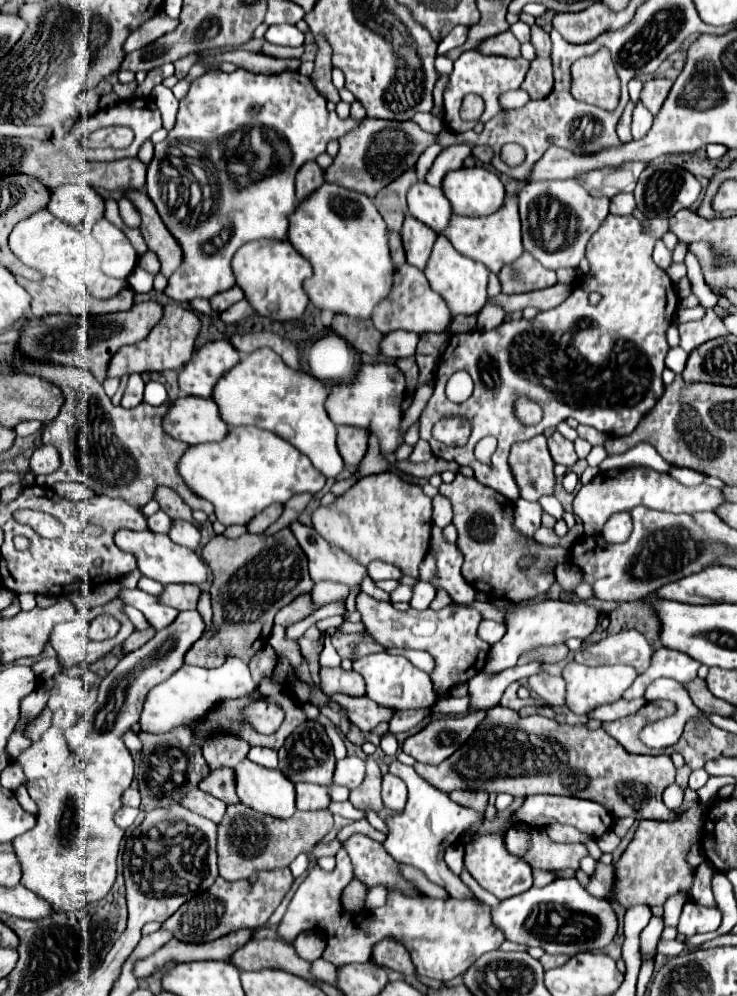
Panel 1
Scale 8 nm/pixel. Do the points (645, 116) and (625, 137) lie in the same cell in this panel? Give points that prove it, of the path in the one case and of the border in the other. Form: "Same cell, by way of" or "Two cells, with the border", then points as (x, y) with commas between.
Two cells, with the border (633, 139), (631, 133), (631, 123), (635, 103)

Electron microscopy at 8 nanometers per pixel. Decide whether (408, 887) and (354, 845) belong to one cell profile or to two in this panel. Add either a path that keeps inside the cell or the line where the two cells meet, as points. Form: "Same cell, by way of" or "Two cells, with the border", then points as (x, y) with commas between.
Same cell, by way of (377, 877)

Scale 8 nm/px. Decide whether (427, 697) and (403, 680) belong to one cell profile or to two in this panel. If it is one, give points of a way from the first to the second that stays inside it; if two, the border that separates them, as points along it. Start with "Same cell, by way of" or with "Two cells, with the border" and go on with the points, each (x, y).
Same cell, by way of (419, 683)

